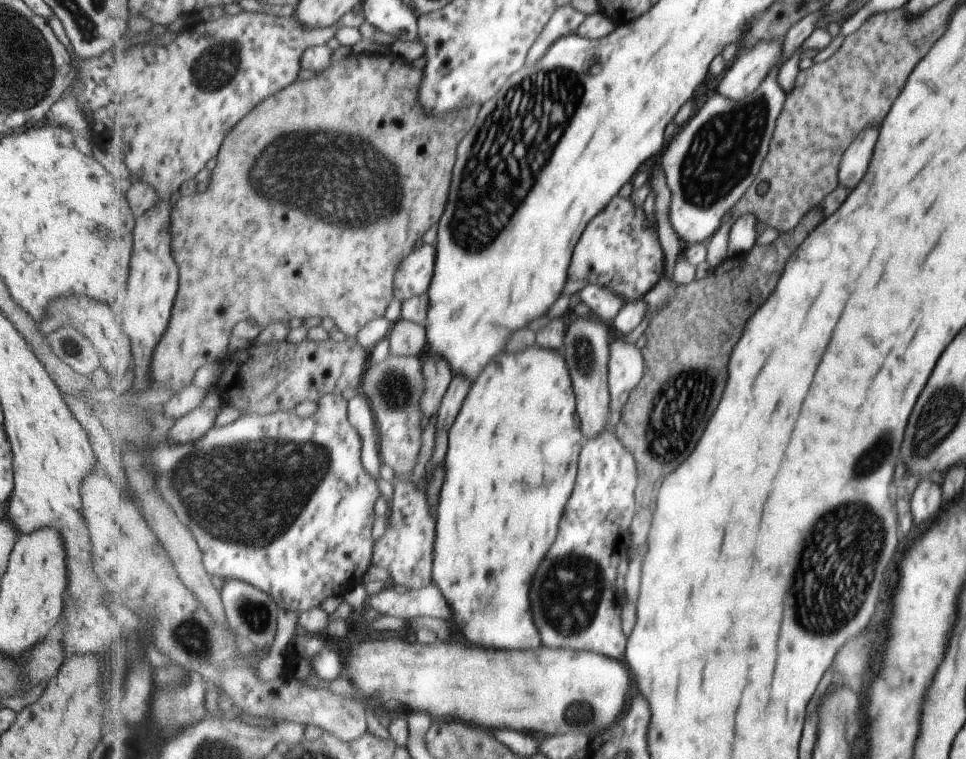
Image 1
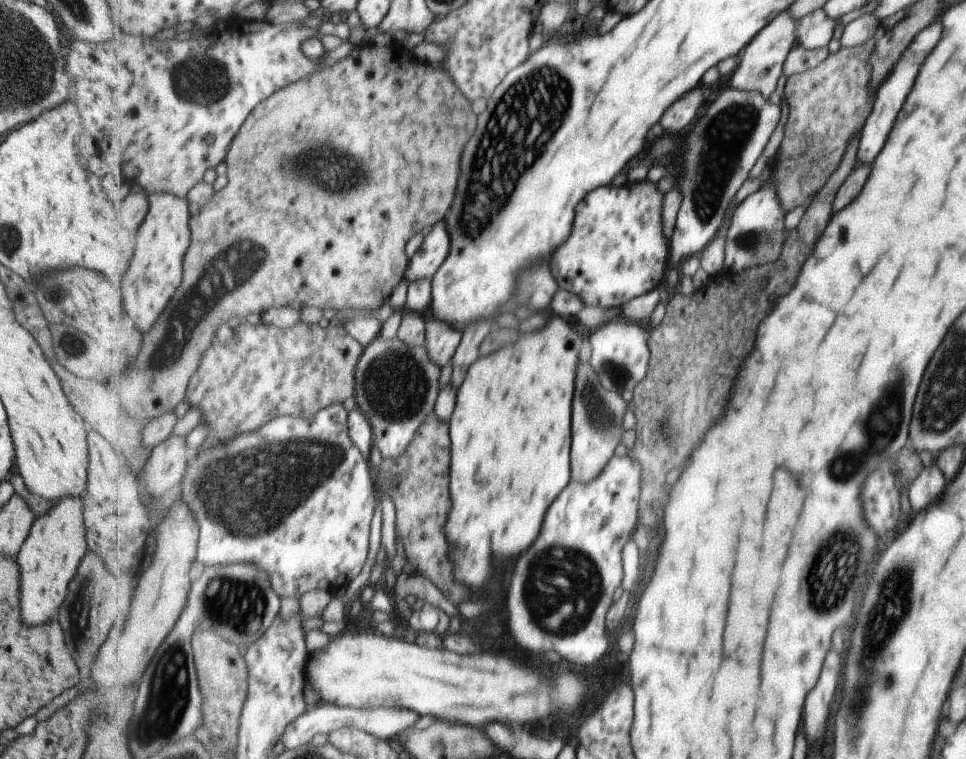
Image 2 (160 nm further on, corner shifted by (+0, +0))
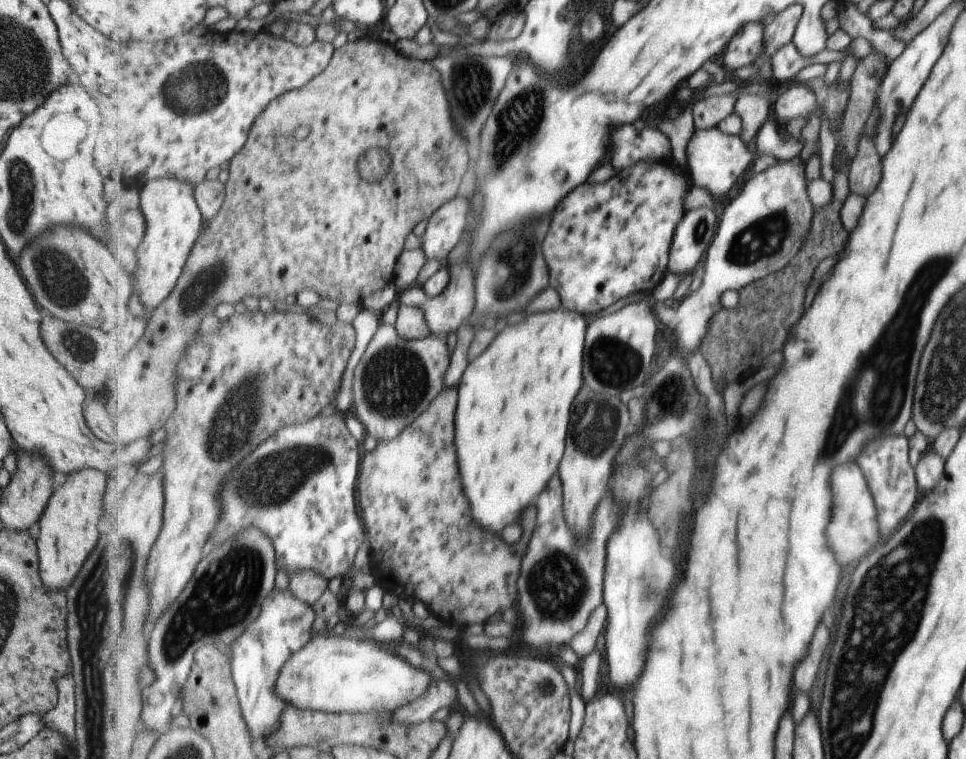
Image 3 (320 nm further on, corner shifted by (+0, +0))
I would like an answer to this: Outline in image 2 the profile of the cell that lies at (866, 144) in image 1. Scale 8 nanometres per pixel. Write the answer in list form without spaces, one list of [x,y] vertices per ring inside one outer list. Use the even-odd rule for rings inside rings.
[[[933,20],[928,25],[925,25],[911,39],[907,48],[898,56],[895,64],[888,70],[884,79],[879,82],[879,86],[874,92],[872,108],[860,130],[858,149],[856,150],[857,165],[859,163],[871,164],[873,158],[879,154],[879,150],[881,150],[881,146],[883,146],[883,142],[885,142],[885,138],[887,138],[891,126],[893,126],[893,120],[895,120],[895,116],[899,114],[901,104],[903,104],[905,96],[909,94],[909,90],[911,90],[911,86],[913,86],[913,80],[915,80],[915,76],[917,76],[917,72],[919,72],[921,62],[929,56],[929,52],[935,48],[935,44],[939,42],[939,38],[941,38],[941,26],[939,26],[938,20]]]

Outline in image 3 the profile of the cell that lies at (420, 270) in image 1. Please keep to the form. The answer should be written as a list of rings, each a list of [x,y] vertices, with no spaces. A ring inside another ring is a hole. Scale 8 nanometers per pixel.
[[[465,196],[452,198],[433,213],[421,239],[428,260],[447,261],[449,253],[468,230],[469,216],[470,200]]]

